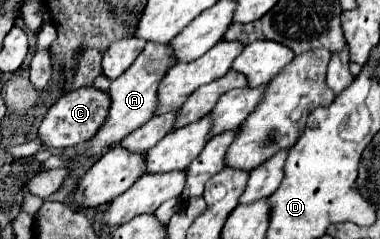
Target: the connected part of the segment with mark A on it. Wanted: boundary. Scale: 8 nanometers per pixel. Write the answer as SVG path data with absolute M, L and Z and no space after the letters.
M147 42L145 50L137 56L137 60L131 64L131 68L121 74L117 80L111 82L109 96L111 96L111 112L107 116L107 122L103 128L97 132L97 136L89 142L89 148L85 150L87 156L101 154L103 148L113 146L121 142L127 134L137 130L141 124L145 124L149 118L155 116L155 106L159 104L157 100L157 86L159 80L163 80L163 74L175 64L175 52L171 50L171 44L161 44L161 42Z

